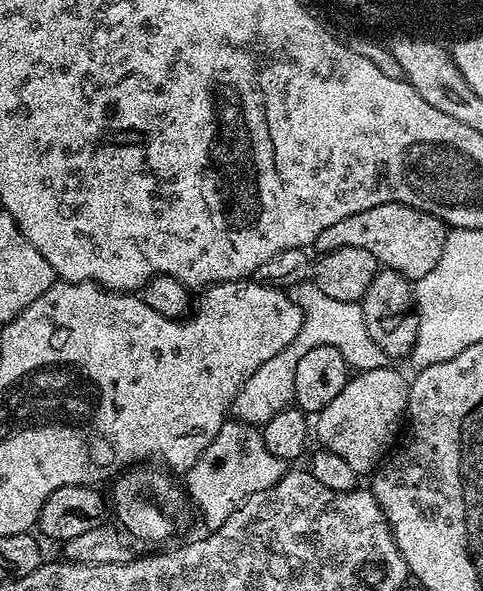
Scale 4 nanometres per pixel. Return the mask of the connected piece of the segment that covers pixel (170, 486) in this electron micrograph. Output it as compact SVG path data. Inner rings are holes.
M136 465L120 474L110 484L109 503L115 506L115 515L118 526L132 540L148 539L151 543L159 543L167 539L175 531L174 515L182 509L184 492L171 479L172 476L166 470L155 465ZM180 491L180 492L179 492ZM160 503L163 507L158 507ZM135 538L135 539L134 539Z

